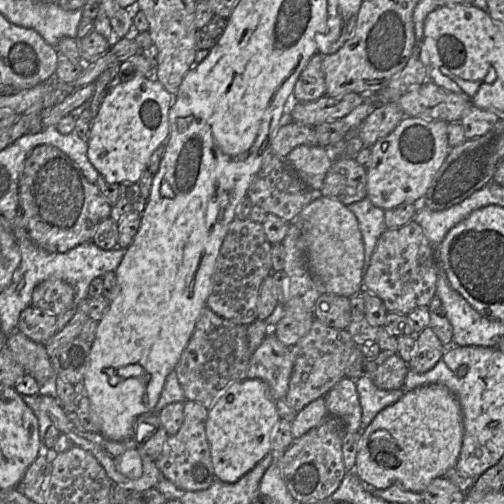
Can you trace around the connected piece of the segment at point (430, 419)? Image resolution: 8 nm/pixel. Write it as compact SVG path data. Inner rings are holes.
M429 384L405 393L397 402L382 409L369 426L361 432L355 473L362 481L377 489L397 486L421 493L431 481L443 477L456 467L463 439L463 416L455 395L442 384Z

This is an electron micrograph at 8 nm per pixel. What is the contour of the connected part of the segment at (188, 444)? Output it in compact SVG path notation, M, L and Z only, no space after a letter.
M186 400L182 426L175 435L168 436L160 457L155 461L165 479L186 491L205 490L216 480L205 431L207 416L208 409L201 403Z

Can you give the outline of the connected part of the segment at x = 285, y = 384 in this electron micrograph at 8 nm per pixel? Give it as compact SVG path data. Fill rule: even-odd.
M270 332L252 353L249 362L247 378L266 382L274 401L283 399L288 391L294 366L291 348Z

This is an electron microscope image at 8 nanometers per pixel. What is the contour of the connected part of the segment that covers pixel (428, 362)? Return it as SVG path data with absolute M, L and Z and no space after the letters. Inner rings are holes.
M430 326L422 330L415 338L416 347L410 362L408 362L409 369L417 373L425 373L442 359L445 346Z

